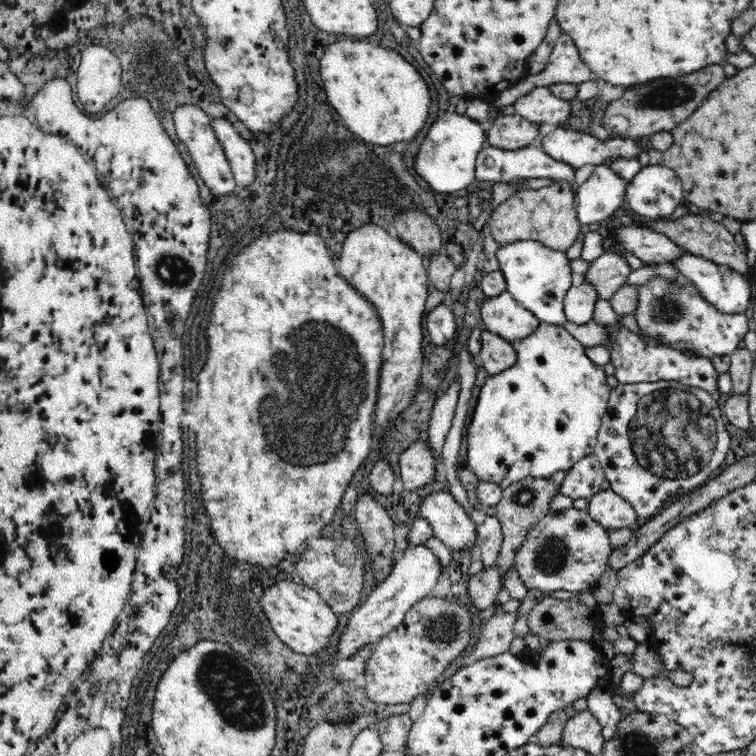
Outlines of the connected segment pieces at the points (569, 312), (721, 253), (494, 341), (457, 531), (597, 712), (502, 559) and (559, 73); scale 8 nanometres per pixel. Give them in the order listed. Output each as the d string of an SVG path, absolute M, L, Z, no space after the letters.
M586 280L582 286L572 286L564 300L564 316L568 322L584 326L594 320L594 308L598 302L598 294L594 286Z
M682 216L678 218L676 222L674 220L662 220L662 222L642 222L642 226L650 226L652 232L660 232L660 234L666 234L670 240L674 240L674 244L682 246L686 252L694 254L694 256L700 256L704 260L710 260L714 264L726 264L730 266L732 270L736 272L742 272L742 274L748 274L748 260L746 260L746 252L740 250L740 246L734 242L734 234L730 234L722 222L714 222L710 218L704 218L704 216Z
M484 330L482 332L482 350L480 350L480 366L488 372L488 378L512 368L518 362L516 344L506 342L504 338Z
M442 490L426 496L420 512L422 518L432 526L434 536L440 538L450 552L462 552L464 548L472 548L476 544L476 526L450 492Z
M594 688L586 700L588 700L588 710L598 718L598 722L602 724L602 732L604 732L604 738L606 740L614 740L614 734L620 726L620 720L622 720L622 714L620 710L614 706L612 702L614 694L608 692L608 690L600 690L600 688Z
M524 478L522 482L510 484L508 488L502 490L502 500L496 506L498 508L498 522L502 524L502 532L504 532L504 542L502 542L502 548L498 552L498 560L496 560L496 566L500 568L502 574L506 574L514 566L516 552L524 544L530 530L550 514L548 502L556 494L560 494L558 480L552 482L548 478L542 478L542 480L540 478Z
M562 32L558 44L552 50L548 66L540 74L528 74L516 86L510 86L504 92L500 92L500 96L496 100L492 100L492 106L498 114L506 106L516 104L520 98L524 98L536 86L548 86L548 88L552 84L576 84L578 86L580 82L588 82L592 78L594 78L594 74L582 60L578 46L566 32Z

